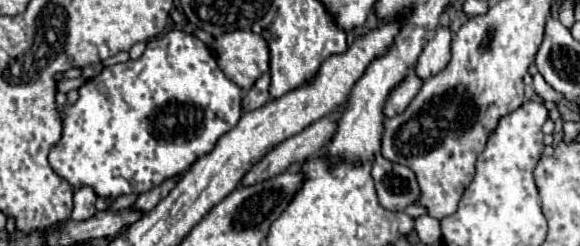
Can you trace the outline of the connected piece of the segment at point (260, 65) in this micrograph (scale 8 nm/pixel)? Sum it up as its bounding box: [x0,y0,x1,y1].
[212,31,270,89]

